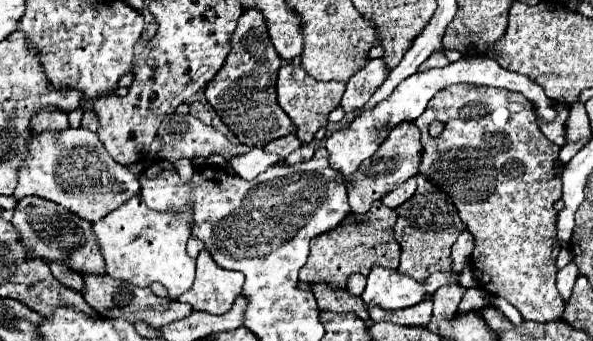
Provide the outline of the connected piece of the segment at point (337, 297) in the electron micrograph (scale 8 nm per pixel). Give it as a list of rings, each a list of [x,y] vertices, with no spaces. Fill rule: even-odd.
[[[315,283],[313,285],[313,293],[315,293],[319,309],[329,309],[329,311],[337,311],[337,313],[351,311],[357,317],[361,317],[367,325],[373,323],[373,321],[369,321],[367,305],[359,297],[351,297],[345,289],[333,289],[333,287]]]

